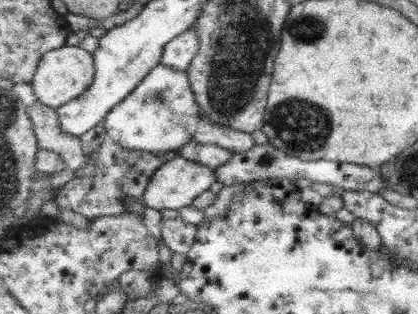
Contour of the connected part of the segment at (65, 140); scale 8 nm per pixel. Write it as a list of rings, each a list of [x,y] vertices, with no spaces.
[[[37,100],[28,111],[34,121],[40,149],[60,155],[70,170],[78,172],[88,166],[89,158],[83,150],[82,138],[62,130],[56,108]]]

